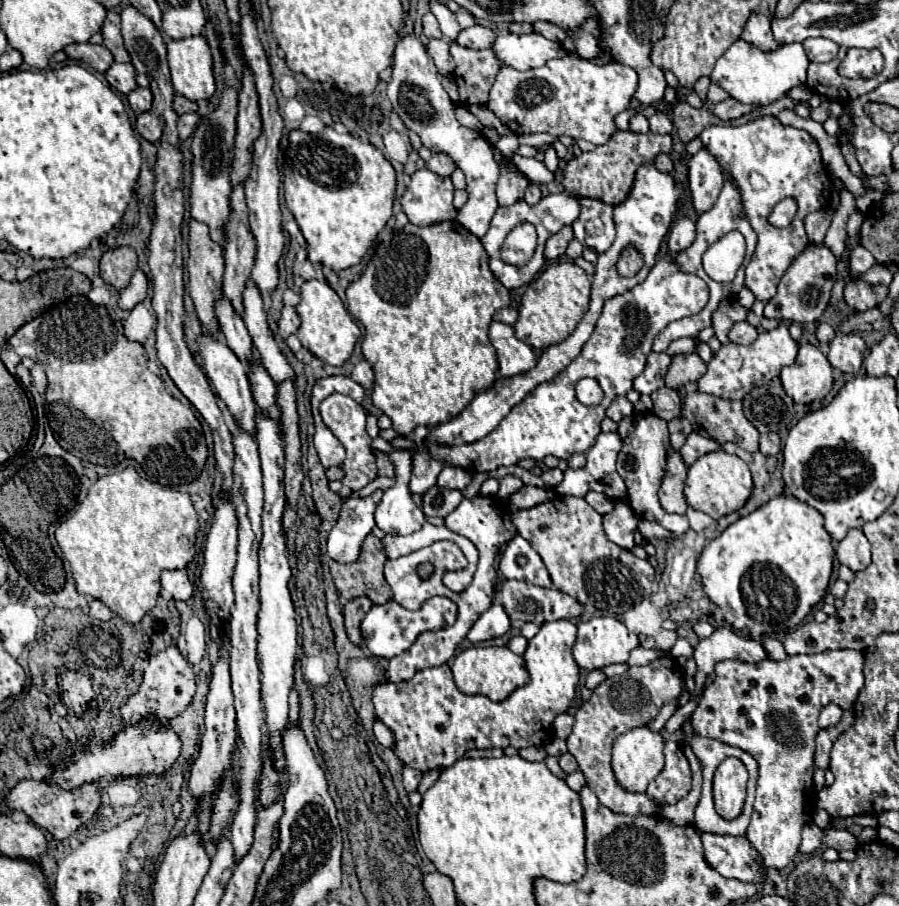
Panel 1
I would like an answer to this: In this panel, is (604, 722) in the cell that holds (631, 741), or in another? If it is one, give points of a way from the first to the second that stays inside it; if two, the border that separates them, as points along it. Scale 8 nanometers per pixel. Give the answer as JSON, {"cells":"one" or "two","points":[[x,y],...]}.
{"cells":"two","points":[[645,793],[624,790],[616,782],[616,777],[611,767],[611,759],[612,746],[618,736],[634,728],[647,726]]}

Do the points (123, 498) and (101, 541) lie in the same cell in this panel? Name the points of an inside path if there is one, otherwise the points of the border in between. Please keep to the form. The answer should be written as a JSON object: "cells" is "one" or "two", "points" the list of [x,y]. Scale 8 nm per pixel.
{"cells":"one","points":[[106,520]]}

